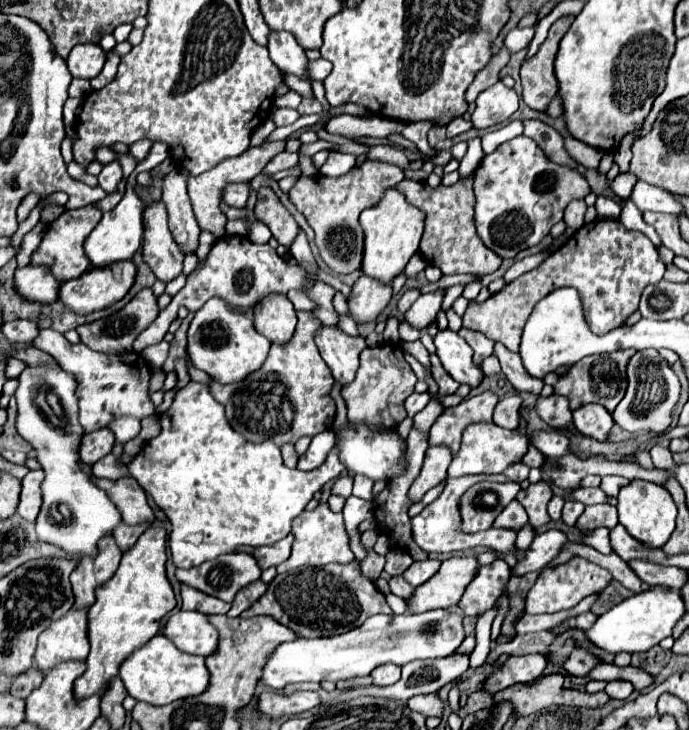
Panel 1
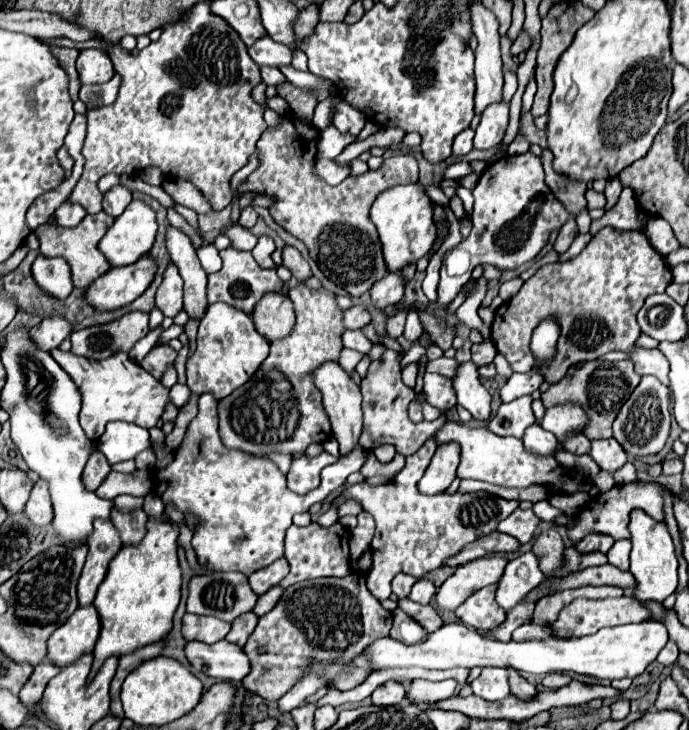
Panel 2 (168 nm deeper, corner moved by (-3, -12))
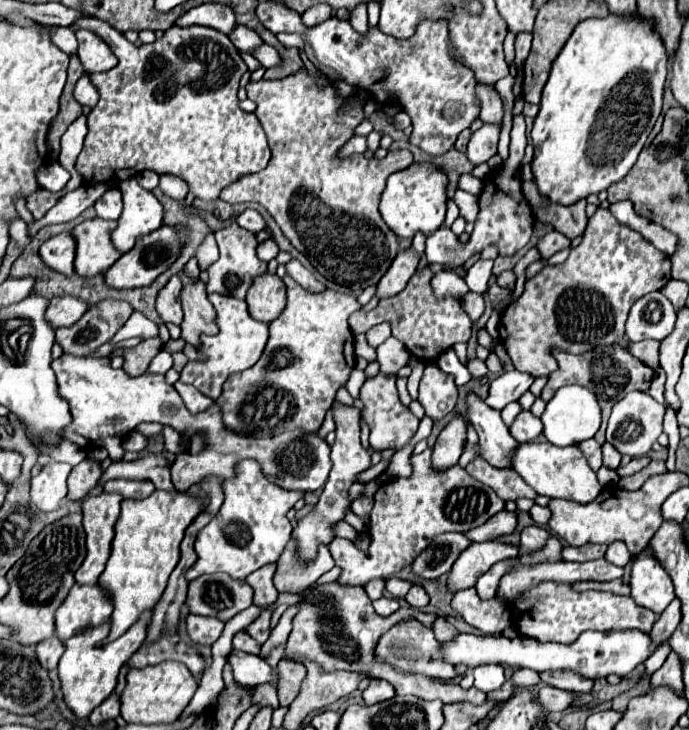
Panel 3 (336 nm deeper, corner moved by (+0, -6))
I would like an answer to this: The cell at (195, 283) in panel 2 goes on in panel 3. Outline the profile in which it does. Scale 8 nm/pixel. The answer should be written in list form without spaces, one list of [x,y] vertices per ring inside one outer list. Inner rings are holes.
[[[180,274],[180,280],[184,284],[182,288],[182,308],[184,308],[184,320],[180,324],[182,328],[182,340],[186,344],[192,344],[198,348],[202,334],[218,334],[218,326],[214,322],[214,306],[210,304],[206,296],[206,286],[198,280],[192,282],[188,276]]]

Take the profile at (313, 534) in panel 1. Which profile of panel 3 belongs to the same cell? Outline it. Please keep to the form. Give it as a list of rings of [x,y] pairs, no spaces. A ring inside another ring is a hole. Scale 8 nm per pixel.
[[[290,540],[284,554],[278,560],[278,572],[274,576],[274,586],[278,592],[300,594],[308,586],[312,586],[324,572],[334,568],[334,560],[326,546],[320,546],[318,556],[310,566],[302,566],[296,552],[296,542]]]

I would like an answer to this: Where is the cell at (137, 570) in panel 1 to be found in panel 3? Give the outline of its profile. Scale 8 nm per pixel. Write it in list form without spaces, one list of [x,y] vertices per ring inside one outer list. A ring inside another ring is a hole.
[[[154,490],[148,498],[142,498],[142,500],[122,500],[118,524],[114,526],[116,536],[112,540],[112,554],[110,554],[104,574],[98,580],[98,584],[110,592],[112,602],[114,602],[114,612],[110,618],[112,630],[110,630],[108,640],[116,640],[118,636],[122,636],[140,618],[140,614],[144,610],[154,608],[158,604],[158,600],[162,598],[162,592],[168,584],[168,576],[180,560],[180,542],[182,542],[184,530],[204,510],[204,506],[206,506],[206,502],[202,502],[202,498],[194,498],[184,492],[170,494],[164,490]]]

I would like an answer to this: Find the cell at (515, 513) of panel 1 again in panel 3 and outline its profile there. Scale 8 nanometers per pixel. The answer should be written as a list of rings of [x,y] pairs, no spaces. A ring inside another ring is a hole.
[[[458,532],[438,534],[434,542],[430,542],[430,546],[422,550],[418,558],[414,558],[412,574],[422,580],[432,580],[450,572],[458,554],[466,550],[470,544],[472,542],[464,534],[458,534]]]

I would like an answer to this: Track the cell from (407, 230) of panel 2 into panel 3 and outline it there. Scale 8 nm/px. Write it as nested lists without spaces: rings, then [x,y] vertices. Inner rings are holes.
[[[414,162],[388,178],[386,190],[380,198],[380,214],[388,224],[388,228],[398,238],[412,238],[418,230],[422,230],[428,236],[430,232],[438,230],[444,224],[446,200],[448,200],[446,186],[448,176],[442,168],[438,168],[432,162]]]

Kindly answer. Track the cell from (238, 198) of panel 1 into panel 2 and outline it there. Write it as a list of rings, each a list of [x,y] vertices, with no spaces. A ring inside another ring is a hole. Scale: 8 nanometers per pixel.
[[[251,206],[243,208],[243,210],[241,210],[241,216],[239,216],[239,224],[241,224],[243,228],[251,228],[255,222],[257,222],[257,212],[255,212]]]

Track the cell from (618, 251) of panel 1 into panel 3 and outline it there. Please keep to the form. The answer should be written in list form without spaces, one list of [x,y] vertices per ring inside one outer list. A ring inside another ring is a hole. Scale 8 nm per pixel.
[[[598,208],[596,214],[588,218],[582,242],[570,250],[568,260],[558,266],[544,266],[526,282],[524,294],[504,310],[498,332],[516,370],[532,374],[534,378],[552,374],[558,364],[550,354],[550,346],[570,354],[582,354],[594,350],[594,346],[622,342],[624,324],[632,304],[654,290],[662,290],[670,282],[670,266],[670,258],[644,240],[642,234],[628,228],[626,224],[616,222],[610,210]]]

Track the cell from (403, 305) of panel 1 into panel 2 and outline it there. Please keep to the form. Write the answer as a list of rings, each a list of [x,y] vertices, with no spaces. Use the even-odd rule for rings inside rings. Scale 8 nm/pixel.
[[[399,310],[393,318],[389,318],[389,322],[387,322],[387,334],[391,338],[399,338],[403,334],[405,320],[407,320],[407,310]]]

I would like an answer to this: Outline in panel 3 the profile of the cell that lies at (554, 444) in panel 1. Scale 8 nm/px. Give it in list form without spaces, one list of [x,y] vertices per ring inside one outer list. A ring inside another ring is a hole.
[[[520,412],[510,426],[510,434],[518,442],[530,442],[542,434],[542,422],[532,412]]]

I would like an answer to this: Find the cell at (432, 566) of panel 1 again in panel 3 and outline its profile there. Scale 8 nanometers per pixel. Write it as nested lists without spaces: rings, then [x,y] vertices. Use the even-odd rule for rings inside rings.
[[[414,584],[414,586],[410,588],[410,592],[406,594],[406,602],[408,602],[410,606],[414,606],[414,608],[424,608],[424,606],[428,604],[428,594],[426,594],[426,590],[424,590],[422,586]]]

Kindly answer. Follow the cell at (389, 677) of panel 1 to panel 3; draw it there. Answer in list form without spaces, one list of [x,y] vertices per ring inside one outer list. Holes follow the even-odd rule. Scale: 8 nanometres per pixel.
[[[372,680],[368,684],[368,688],[362,692],[362,698],[364,698],[366,706],[372,706],[372,704],[378,704],[378,702],[390,700],[394,694],[396,694],[394,688],[386,680]]]

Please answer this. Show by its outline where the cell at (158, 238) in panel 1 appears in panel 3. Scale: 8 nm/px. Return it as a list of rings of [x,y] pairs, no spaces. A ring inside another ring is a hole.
[[[172,276],[170,282],[162,288],[162,292],[158,294],[156,300],[156,310],[160,314],[160,318],[168,324],[178,324],[182,322],[182,306],[180,306],[180,290],[182,290],[182,282],[178,276]]]

